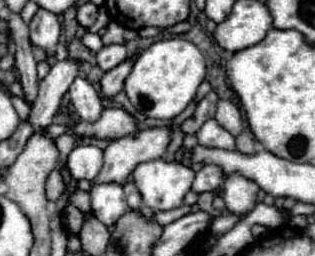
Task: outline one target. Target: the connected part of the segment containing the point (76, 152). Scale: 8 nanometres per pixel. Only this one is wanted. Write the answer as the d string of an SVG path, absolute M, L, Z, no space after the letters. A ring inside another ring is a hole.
M78 145L68 155L68 169L72 179L94 181L102 169L102 149L94 145Z

